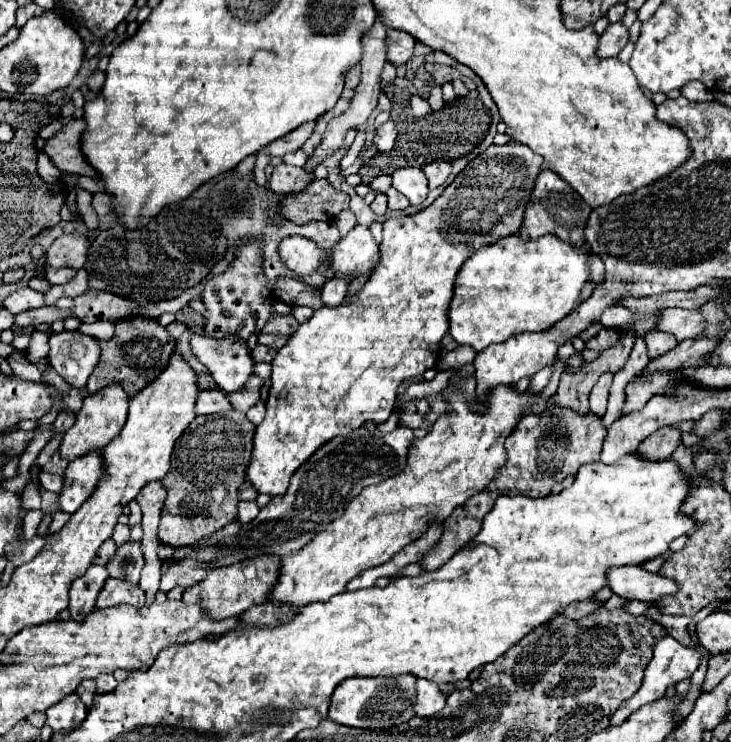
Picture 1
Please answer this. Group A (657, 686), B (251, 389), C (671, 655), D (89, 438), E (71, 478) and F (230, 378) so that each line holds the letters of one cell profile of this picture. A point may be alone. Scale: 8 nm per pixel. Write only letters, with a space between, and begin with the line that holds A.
A C
B
D
E
F

